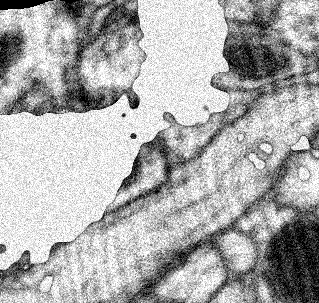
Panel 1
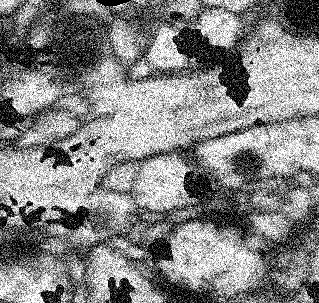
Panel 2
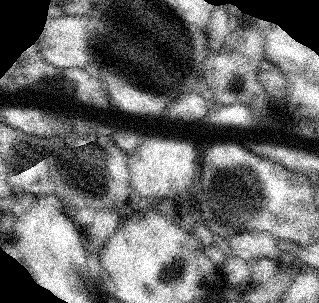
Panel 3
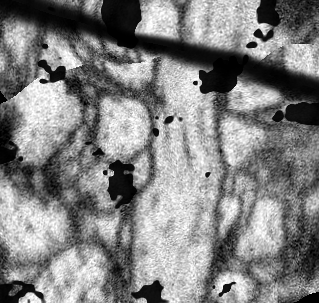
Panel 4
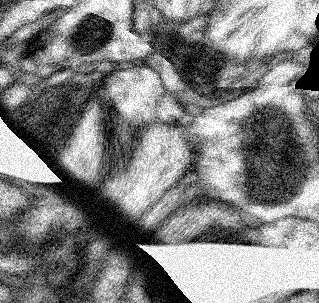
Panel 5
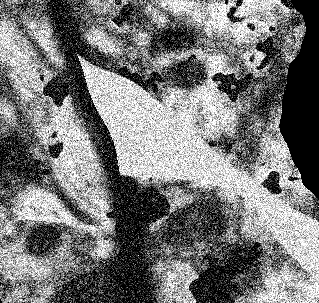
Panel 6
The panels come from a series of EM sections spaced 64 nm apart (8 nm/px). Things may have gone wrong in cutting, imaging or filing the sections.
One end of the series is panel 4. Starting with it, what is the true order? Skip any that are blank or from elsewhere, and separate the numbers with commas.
4, 2, 1, 3, 6, 5

